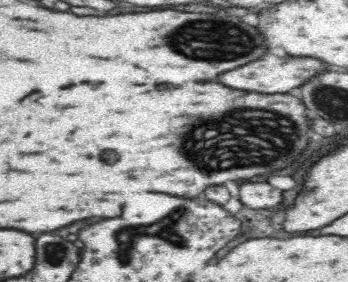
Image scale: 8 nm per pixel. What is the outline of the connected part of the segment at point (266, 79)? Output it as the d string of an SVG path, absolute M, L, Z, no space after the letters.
M268 52L264 60L258 60L250 66L240 66L238 70L224 72L218 76L218 82L226 82L226 86L238 86L238 90L254 90L254 92L264 92L264 94L290 94L302 86L306 86L310 80L318 78L320 72L326 72L328 64L316 60L316 58L296 58L296 56L286 56L278 58Z

